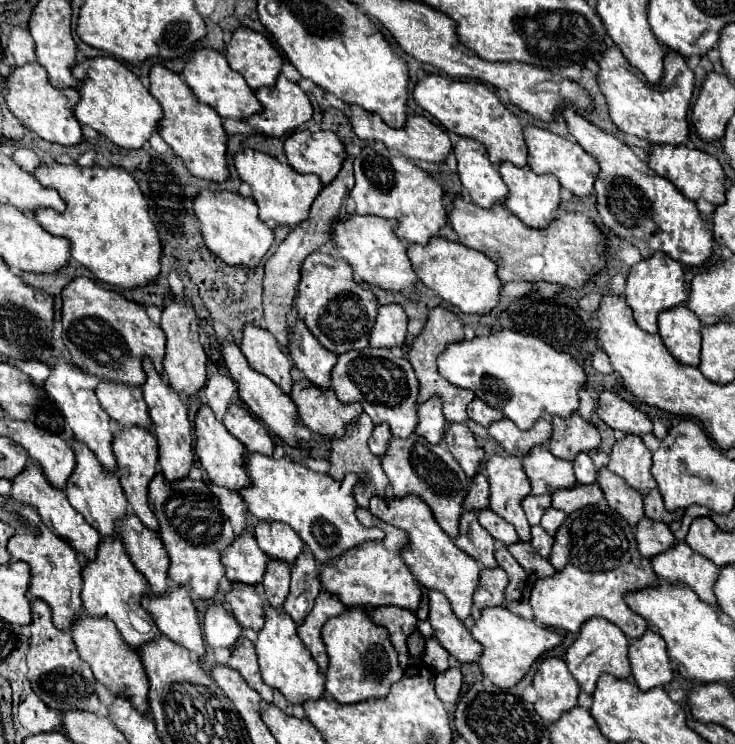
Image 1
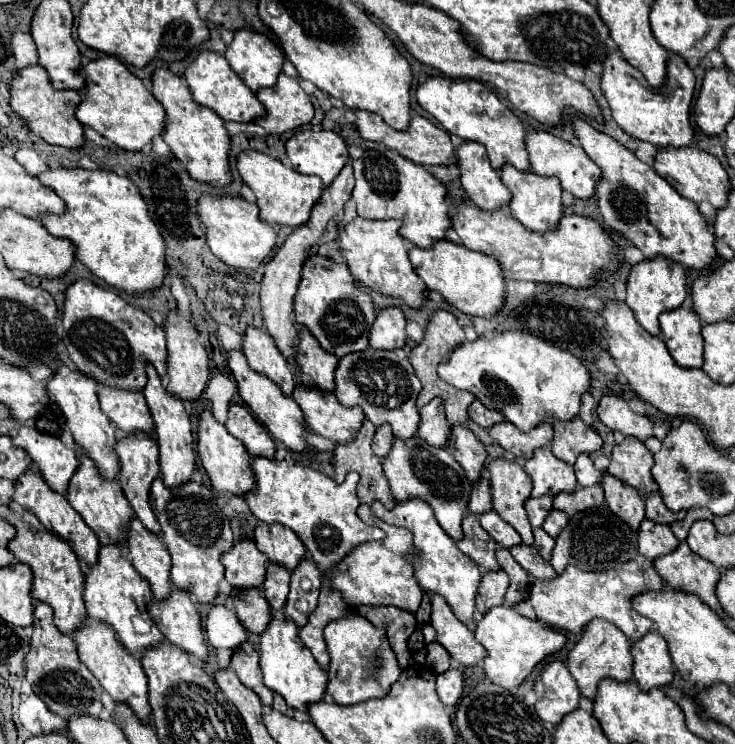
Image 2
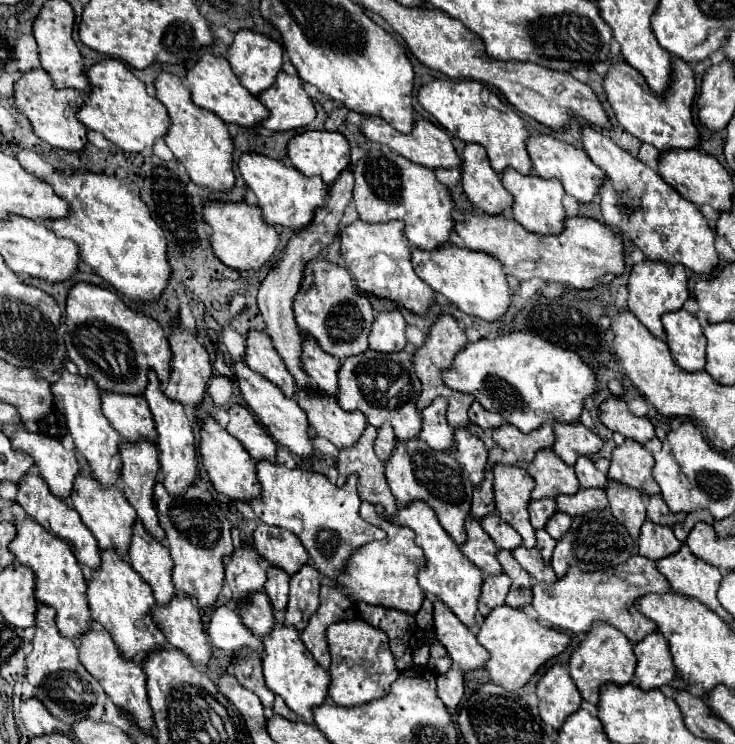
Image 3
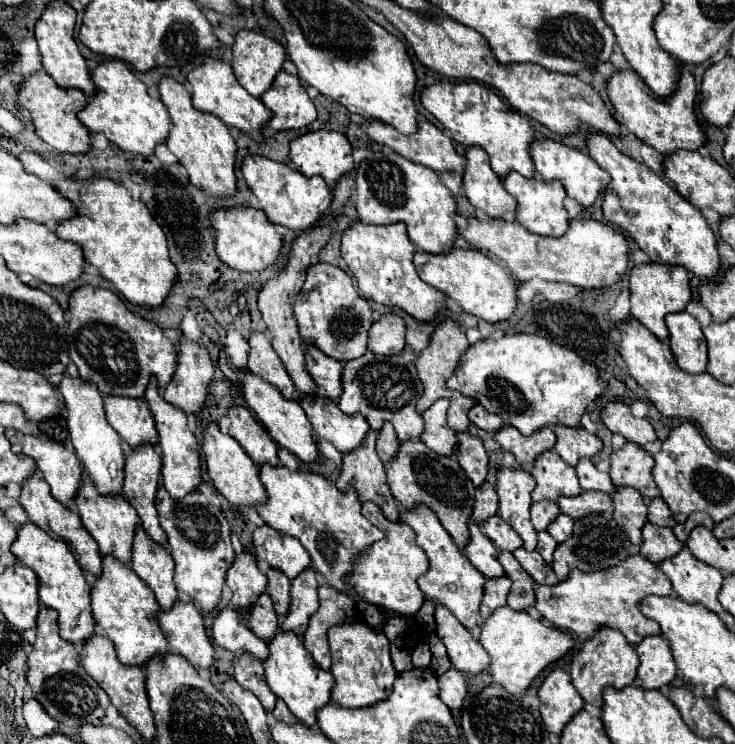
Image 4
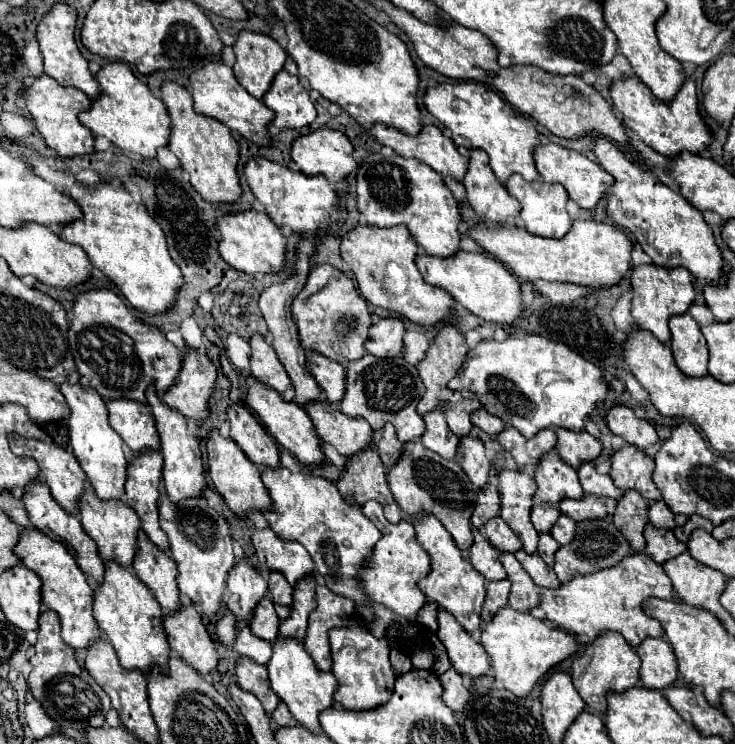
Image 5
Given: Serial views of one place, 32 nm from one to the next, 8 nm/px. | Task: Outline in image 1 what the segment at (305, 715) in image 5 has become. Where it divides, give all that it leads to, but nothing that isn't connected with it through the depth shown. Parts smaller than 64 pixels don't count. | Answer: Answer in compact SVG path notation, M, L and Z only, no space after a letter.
M272 606L264 608L264 626L258 630L254 648L258 654L262 680L268 686L278 688L288 702L302 704L308 698L322 696L324 676L318 672L318 666L312 660L310 652L304 648L304 644L300 644L300 638L296 636L296 622L284 610L276 610Z

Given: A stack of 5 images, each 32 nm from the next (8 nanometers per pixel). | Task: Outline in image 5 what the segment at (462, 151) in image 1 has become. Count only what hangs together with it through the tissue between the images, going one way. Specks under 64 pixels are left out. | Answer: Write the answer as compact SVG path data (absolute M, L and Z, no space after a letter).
M470 150L468 172L462 182L466 186L466 198L470 206L484 220L504 224L518 216L520 204L498 182L484 150Z

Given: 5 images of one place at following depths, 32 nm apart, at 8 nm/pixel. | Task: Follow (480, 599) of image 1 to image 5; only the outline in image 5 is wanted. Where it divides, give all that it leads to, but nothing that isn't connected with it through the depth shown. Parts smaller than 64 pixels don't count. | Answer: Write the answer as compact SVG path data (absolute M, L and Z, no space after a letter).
M498 580L498 582L488 582L486 584L486 600L482 608L482 620L488 622L498 608L508 604L508 594L510 594L510 582L508 580Z

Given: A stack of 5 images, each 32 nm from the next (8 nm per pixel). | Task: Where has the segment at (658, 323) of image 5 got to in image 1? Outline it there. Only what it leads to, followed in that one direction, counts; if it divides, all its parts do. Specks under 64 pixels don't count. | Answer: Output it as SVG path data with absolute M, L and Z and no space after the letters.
M656 252L650 258L640 260L630 268L628 280L626 280L626 302L634 310L636 324L646 332L658 332L656 318L662 310L680 306L686 300L684 292L684 272L682 264L672 260L670 256L664 256L664 252Z

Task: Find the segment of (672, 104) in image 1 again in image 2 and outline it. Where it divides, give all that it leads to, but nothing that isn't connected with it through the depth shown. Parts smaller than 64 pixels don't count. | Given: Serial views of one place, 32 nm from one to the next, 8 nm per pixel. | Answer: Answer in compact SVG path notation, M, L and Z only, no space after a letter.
M618 50L610 52L606 60L602 60L602 68L602 92L610 104L612 118L626 134L658 148L680 148L692 144L694 132L690 126L690 102L694 96L694 72L688 68L682 56L670 54L666 62L666 80L658 90L648 88L648 82L642 78L642 74L630 66Z

